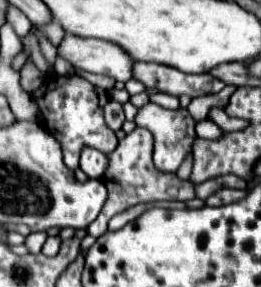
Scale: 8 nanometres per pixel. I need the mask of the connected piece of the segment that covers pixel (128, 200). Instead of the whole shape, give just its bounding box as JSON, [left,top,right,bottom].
[87,128,195,238]

